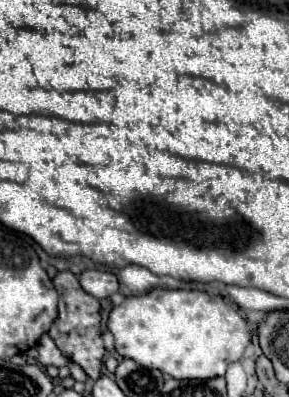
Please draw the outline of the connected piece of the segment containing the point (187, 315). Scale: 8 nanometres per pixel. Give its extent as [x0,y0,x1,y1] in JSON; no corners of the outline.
[107,288,251,380]

